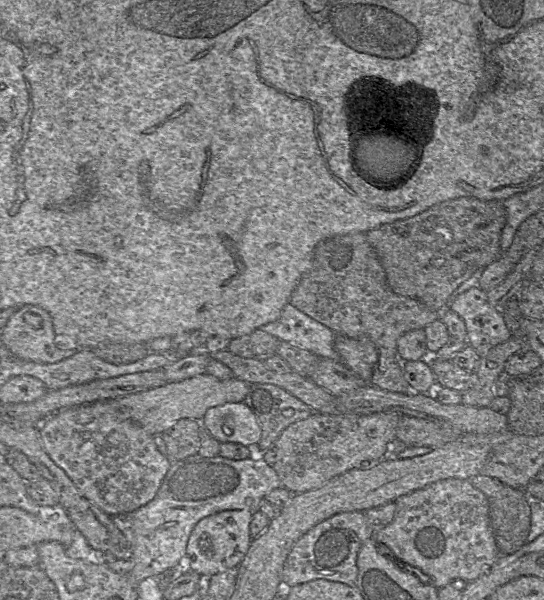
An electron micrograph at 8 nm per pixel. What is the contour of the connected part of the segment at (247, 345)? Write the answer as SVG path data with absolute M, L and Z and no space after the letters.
M256 329L250 334L230 340L227 350L240 357L265 361L277 354L280 342L275 336Z

